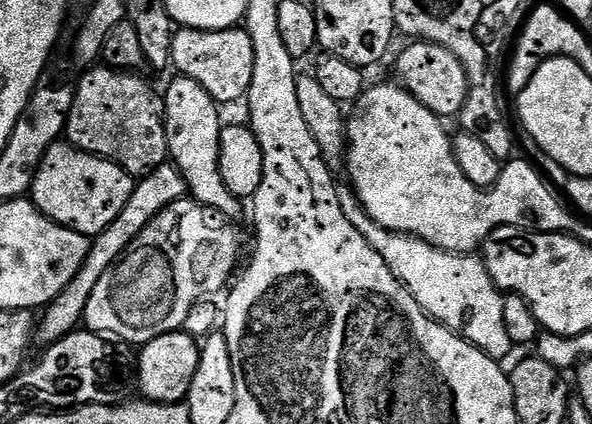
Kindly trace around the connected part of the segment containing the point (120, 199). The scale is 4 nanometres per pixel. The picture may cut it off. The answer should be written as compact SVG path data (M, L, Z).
M55 143L47 155L43 155L33 177L31 200L44 217L92 239L127 207L134 184L128 171L115 162L105 161L68 143Z

